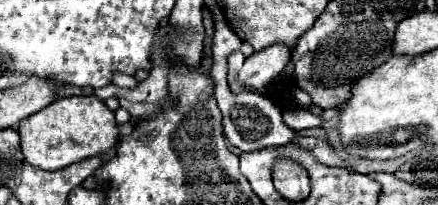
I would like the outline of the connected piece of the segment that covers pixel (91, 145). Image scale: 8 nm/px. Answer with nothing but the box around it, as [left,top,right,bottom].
[20,95,118,169]

